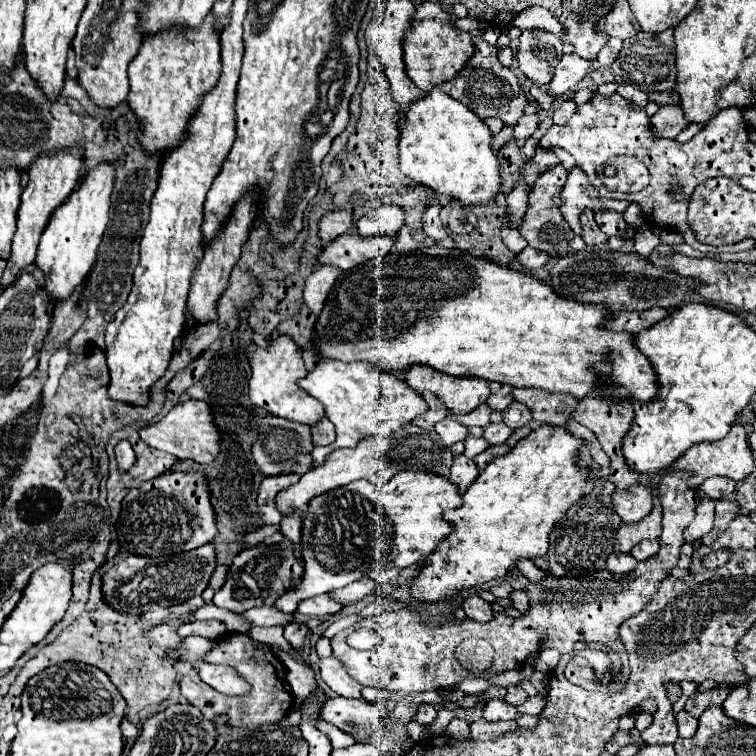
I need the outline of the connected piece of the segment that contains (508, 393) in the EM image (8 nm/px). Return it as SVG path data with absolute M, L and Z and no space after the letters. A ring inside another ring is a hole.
M502 385L502 387L500 387L500 391L492 393L492 395L488 397L488 401L486 401L486 403L492 407L492 411L504 411L512 401L514 401L512 387L510 387L510 385Z

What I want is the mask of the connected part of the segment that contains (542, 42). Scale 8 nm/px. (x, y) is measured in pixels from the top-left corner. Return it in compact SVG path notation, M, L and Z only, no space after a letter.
M530 29L520 35L516 53L518 69L536 85L548 85L554 67L562 57L562 41L544 29Z

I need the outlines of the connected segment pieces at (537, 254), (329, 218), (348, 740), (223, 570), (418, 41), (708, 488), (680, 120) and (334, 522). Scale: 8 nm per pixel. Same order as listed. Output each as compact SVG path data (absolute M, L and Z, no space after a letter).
M527 246L523 251L516 255L516 259L528 269L543 267L554 255L544 253Z
M332 211L332 213L324 215L320 221L320 239L324 243L334 241L336 237L340 237L344 233L352 233L352 231L354 231L352 211Z
M321 703L319 713L318 713L318 718L315 721L315 726L325 733L328 738L330 739L331 746L334 749L340 749L340 748L345 748L350 745L354 745L354 739L352 739L351 735L348 735L335 727L334 725L326 722L323 717L321 716L321 709L324 706L324 703Z
M218 565L218 567L216 567L216 571L214 571L214 575L212 575L212 579L210 579L208 587L206 587L206 591L202 593L202 599L204 599L206 603L212 603L214 593L224 585L226 573L228 573L228 567L226 567L226 565Z
M430 1L416 5L416 13L412 17L412 27L404 35L402 45L404 45L406 73L426 93L434 85L456 77L458 69L462 69L464 61L468 61L468 57L474 53L474 43L472 43L470 33L456 29L450 13Z
M714 477L714 479L708 479L700 485L700 491L712 499L712 501L718 501L718 499L724 499L728 495L732 495L736 491L736 483L734 481L728 481L726 477Z
M660 107L656 115L650 117L650 129L656 139L674 139L688 125L682 109L676 107Z
M400 471L386 485L358 479L316 495L302 519L302 583L290 595L284 593L276 601L276 607L284 613L294 613L306 597L346 587L374 569L404 569L424 559L436 549L436 541L450 531L450 525L442 519L442 511L456 509L460 503L462 497L456 485L442 475L422 471Z

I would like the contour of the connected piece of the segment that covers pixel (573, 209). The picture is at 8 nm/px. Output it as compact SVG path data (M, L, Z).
M578 167L569 170L567 182L560 194L562 198L560 210L571 229L579 236L582 235L582 229L578 215L584 213L586 209L590 211L610 209L616 213L624 213L626 207L630 205L628 201L602 199L598 191L588 183L586 173L580 173Z

